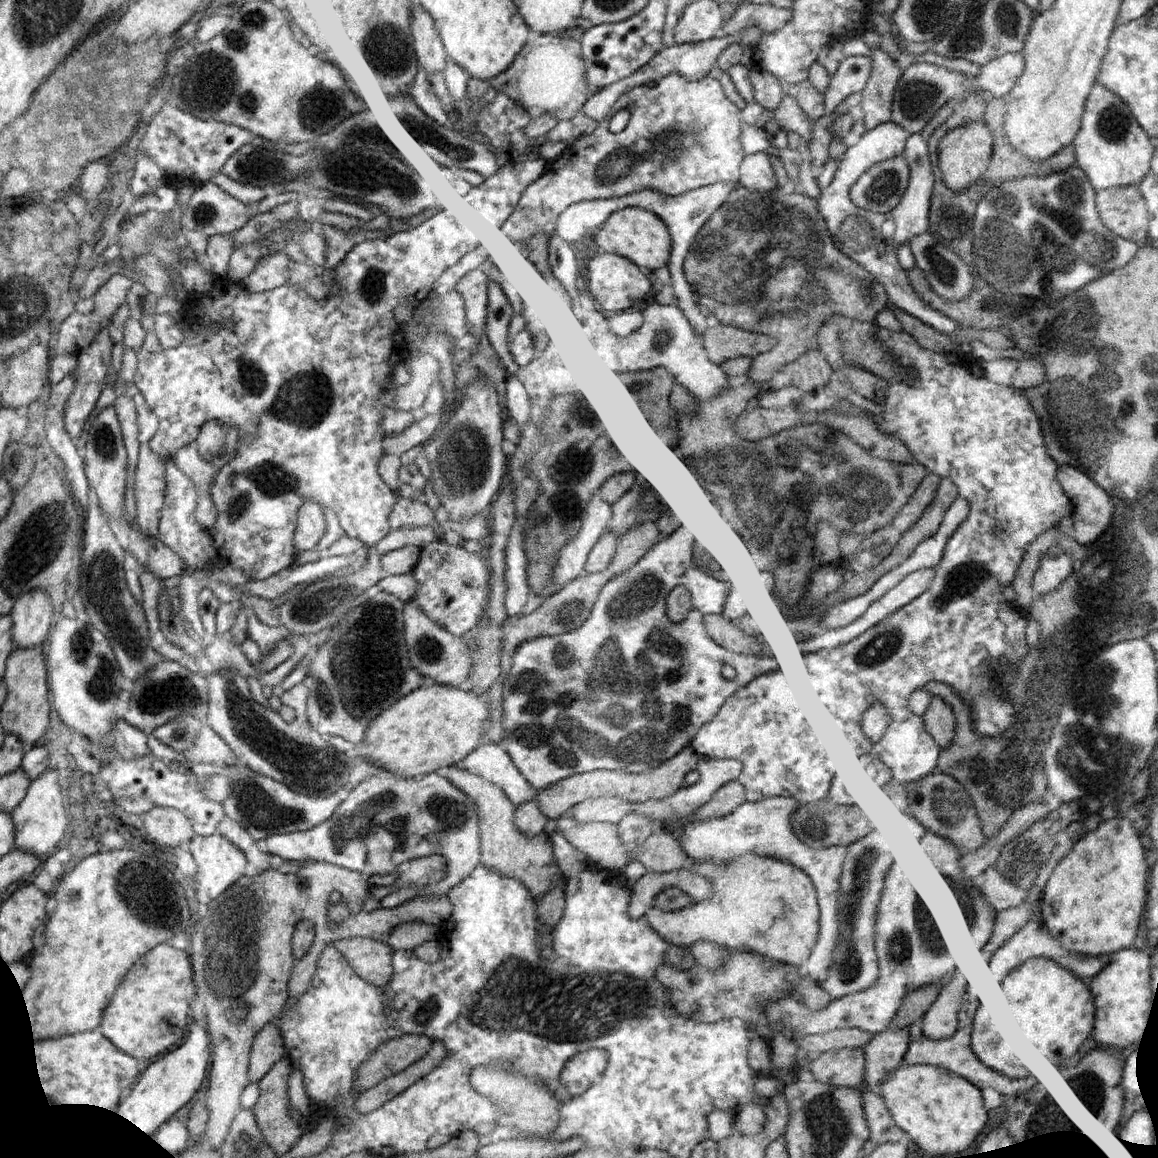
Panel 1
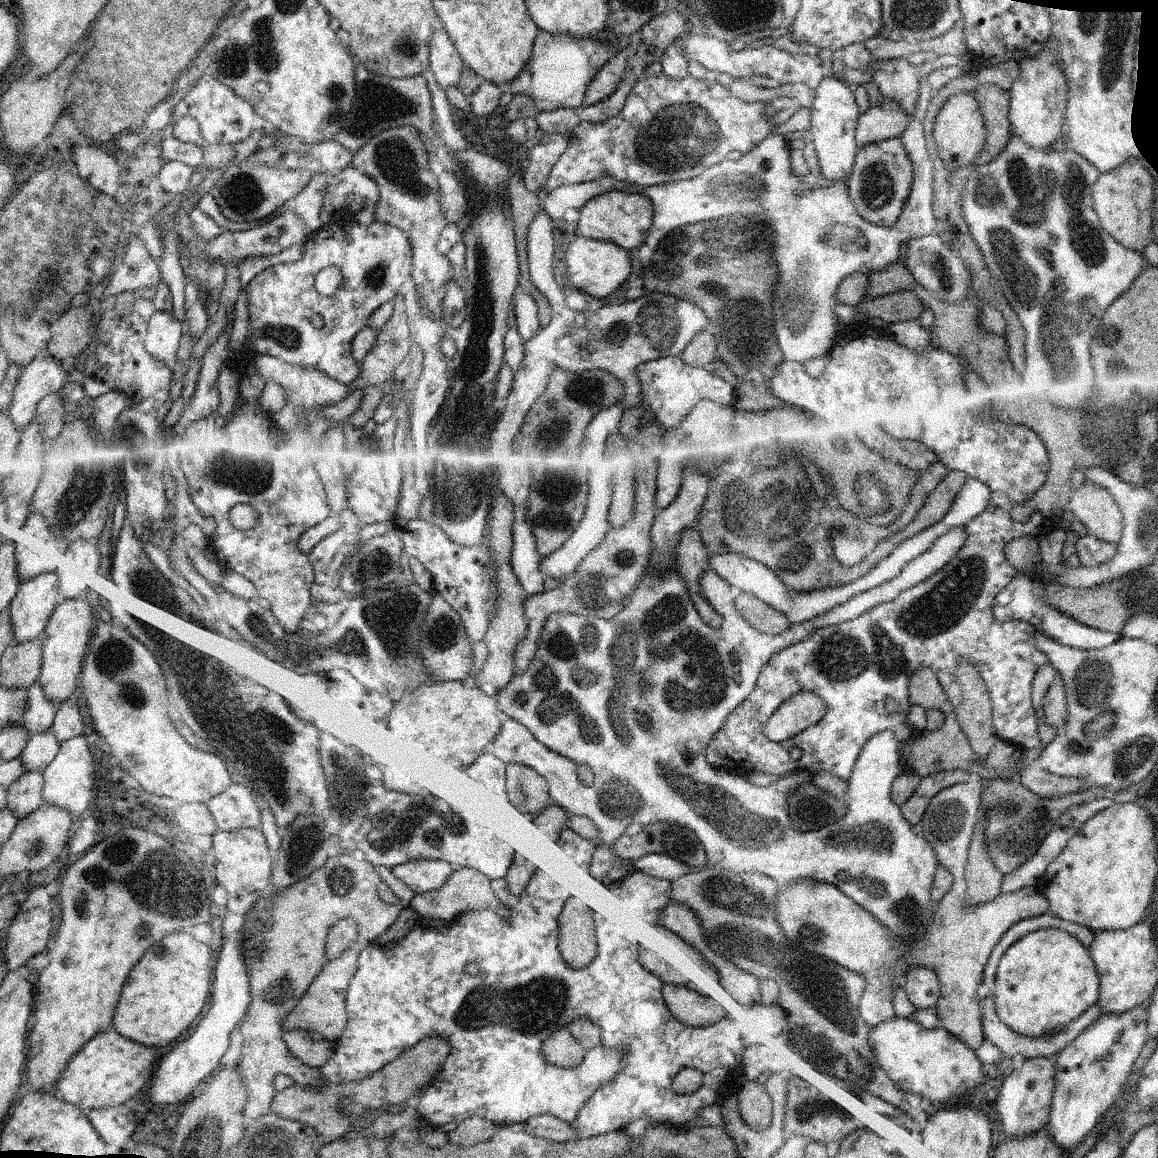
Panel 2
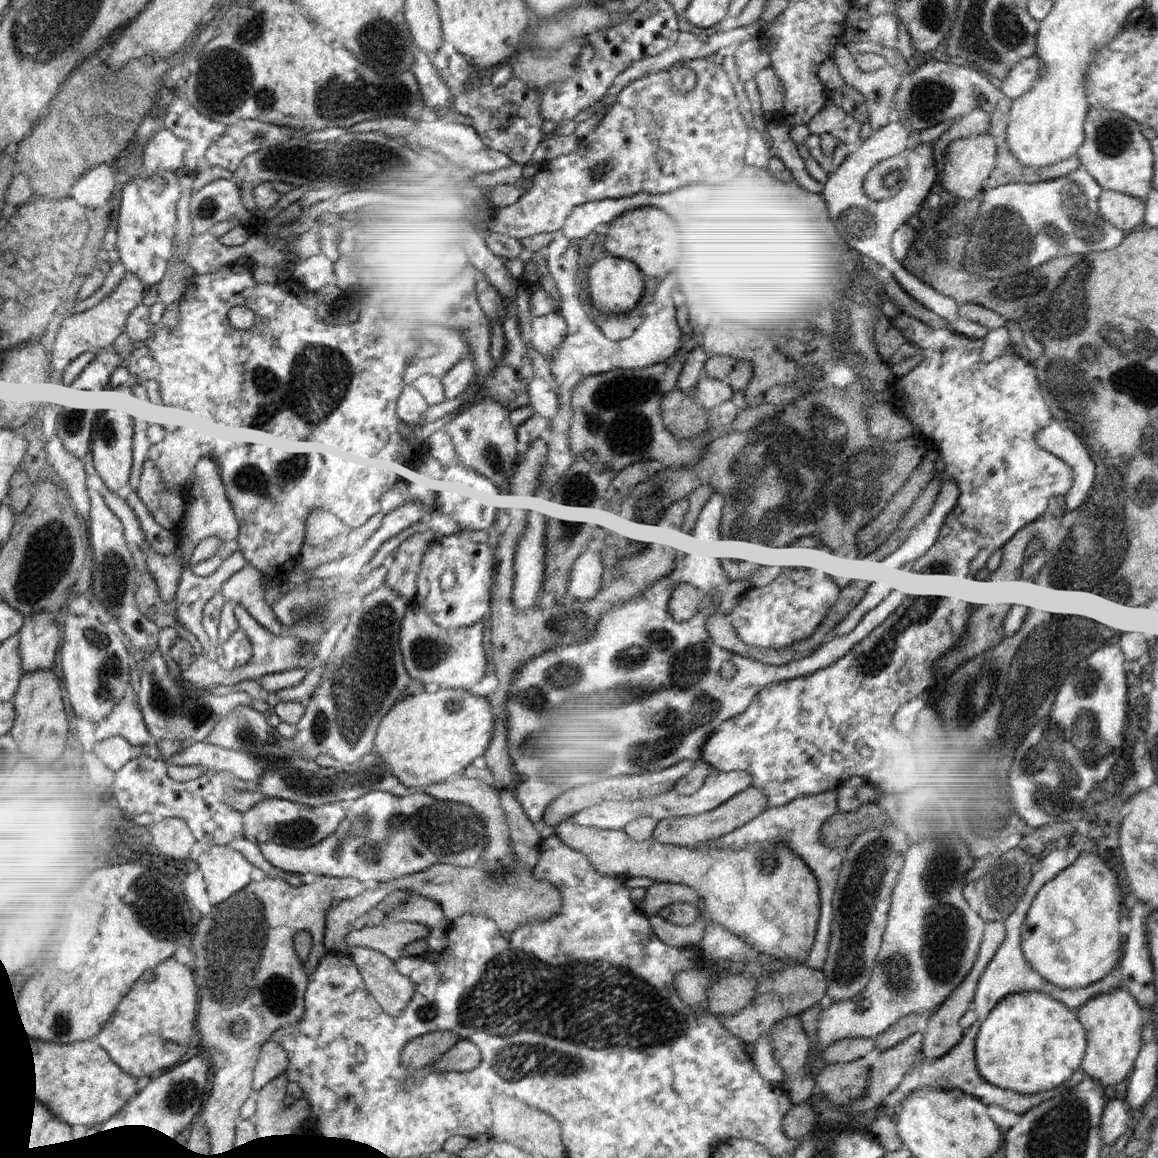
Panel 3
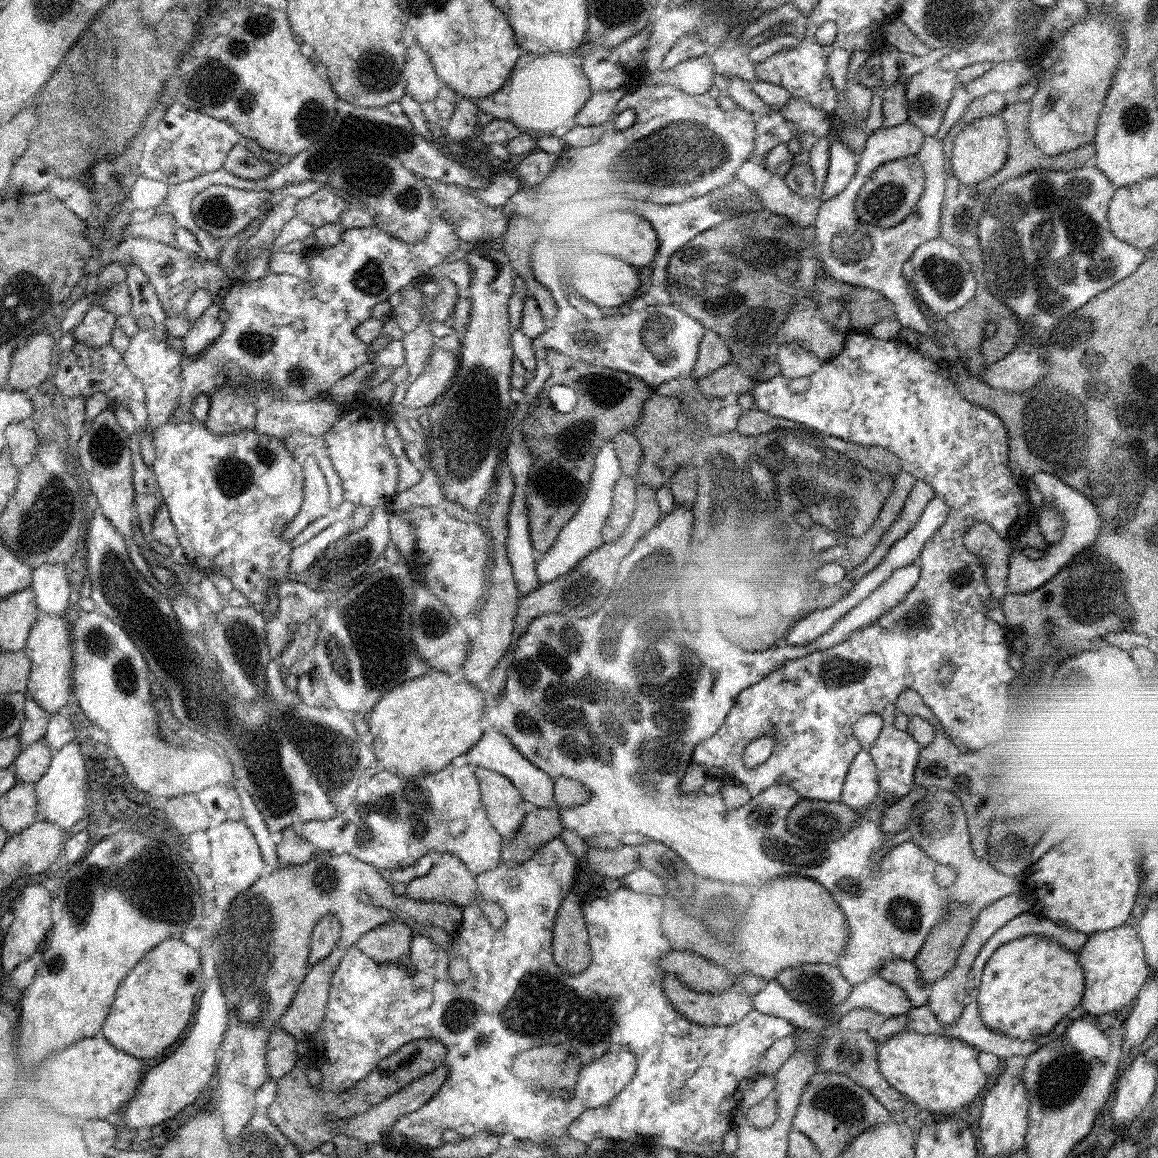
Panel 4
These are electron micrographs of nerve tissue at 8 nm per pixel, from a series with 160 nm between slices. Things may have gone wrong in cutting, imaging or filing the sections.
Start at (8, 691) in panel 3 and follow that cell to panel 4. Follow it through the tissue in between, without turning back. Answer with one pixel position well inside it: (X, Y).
(17, 616)

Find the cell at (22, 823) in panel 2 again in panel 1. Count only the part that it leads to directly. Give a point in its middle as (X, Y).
(0, 875)

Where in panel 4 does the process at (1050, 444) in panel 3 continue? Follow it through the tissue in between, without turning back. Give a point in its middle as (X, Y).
(1083, 523)

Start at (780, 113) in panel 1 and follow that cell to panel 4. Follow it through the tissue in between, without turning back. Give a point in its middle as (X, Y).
(809, 120)

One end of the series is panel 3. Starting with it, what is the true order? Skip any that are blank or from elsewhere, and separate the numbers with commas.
3, 1, 4, 2

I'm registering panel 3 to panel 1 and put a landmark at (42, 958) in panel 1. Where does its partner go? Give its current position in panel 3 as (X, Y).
(51, 973)

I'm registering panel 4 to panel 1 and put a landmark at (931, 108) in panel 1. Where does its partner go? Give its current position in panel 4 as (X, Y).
(947, 115)

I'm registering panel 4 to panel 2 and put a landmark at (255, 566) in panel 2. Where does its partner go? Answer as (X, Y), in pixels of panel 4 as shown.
(237, 563)

